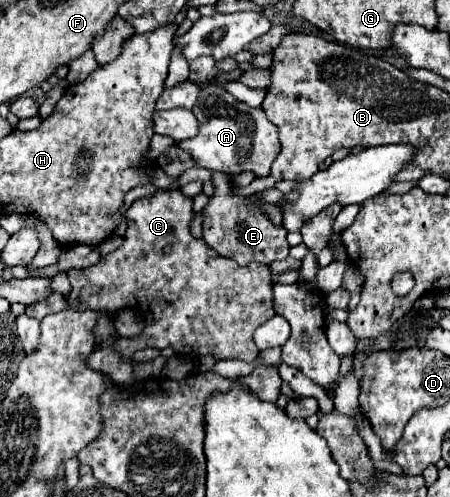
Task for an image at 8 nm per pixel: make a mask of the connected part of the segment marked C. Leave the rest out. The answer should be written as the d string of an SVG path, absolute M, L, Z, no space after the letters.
M179 189L155 191L149 197L137 199L125 213L129 223L123 245L99 259L97 265L87 269L69 269L71 293L69 303L77 309L95 309L115 313L121 307L137 311L145 321L143 335L135 339L117 341L121 355L133 357L135 351L147 347L165 349L173 347L181 355L203 357L215 355L217 359L241 359L255 361L259 355L257 345L253 343L253 331L275 315L273 311L273 285L271 271L267 265L247 265L239 267L235 261L229 261L213 249L209 249L201 239L195 239L189 233L189 223L193 219L193 201L185 197Z

